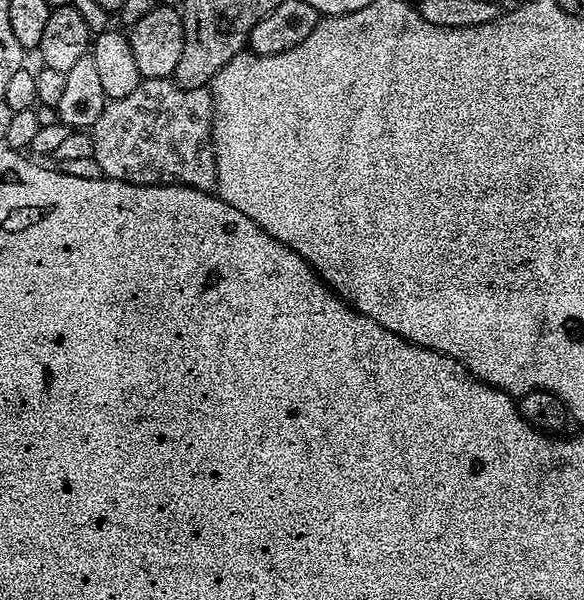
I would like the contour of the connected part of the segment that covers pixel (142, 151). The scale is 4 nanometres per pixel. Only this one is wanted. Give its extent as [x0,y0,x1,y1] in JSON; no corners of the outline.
[92,78,218,191]

